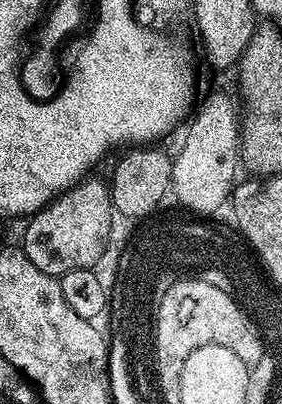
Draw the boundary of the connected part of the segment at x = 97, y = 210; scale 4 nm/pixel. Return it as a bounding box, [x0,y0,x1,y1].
[23,177,113,279]

